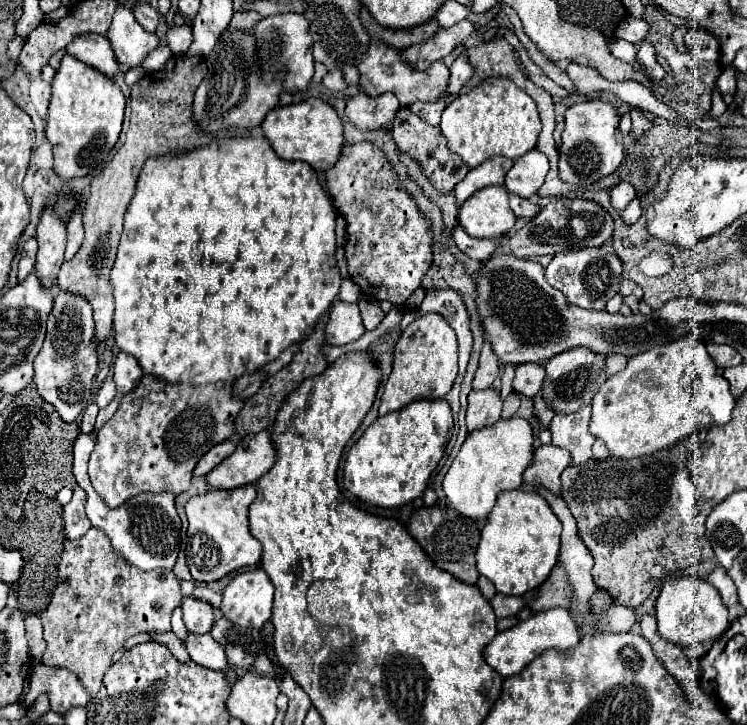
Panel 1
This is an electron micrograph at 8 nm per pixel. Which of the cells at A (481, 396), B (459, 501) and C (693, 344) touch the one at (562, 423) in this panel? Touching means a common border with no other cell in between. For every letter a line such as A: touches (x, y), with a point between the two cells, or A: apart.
A: apart
B: apart
C: touches (589, 423)

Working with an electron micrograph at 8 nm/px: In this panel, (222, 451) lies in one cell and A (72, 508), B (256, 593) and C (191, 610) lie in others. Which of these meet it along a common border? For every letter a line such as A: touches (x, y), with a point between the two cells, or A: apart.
A: apart
B: apart
C: apart

